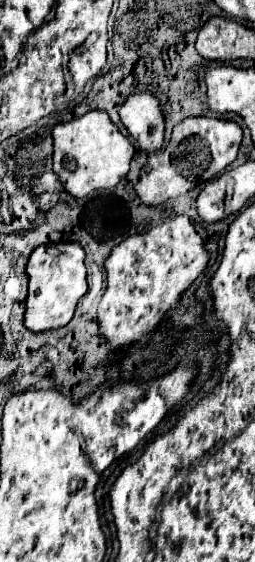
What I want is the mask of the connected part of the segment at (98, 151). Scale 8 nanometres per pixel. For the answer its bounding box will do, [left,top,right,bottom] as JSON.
[52,110,134,198]

